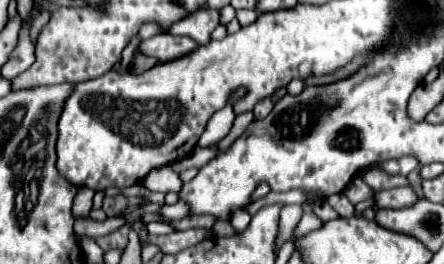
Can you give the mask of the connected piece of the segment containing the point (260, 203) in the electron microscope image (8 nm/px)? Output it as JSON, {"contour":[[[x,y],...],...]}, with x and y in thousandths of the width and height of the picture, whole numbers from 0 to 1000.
{"contour":[[[649,723],[649,731],[608,731],[604,746],[595,746],[595,754],[581,754],[577,769],[568,769],[568,784],[563,784],[563,799],[568,799],[568,814],[586,792],[586,784],[595,784],[595,777],[617,777],[617,769],[631,769],[631,777],[653,777],[653,769],[671,769],[671,777],[680,777],[685,761],[694,761],[698,746],[689,739],[689,731],[680,731],[680,723]]]}

